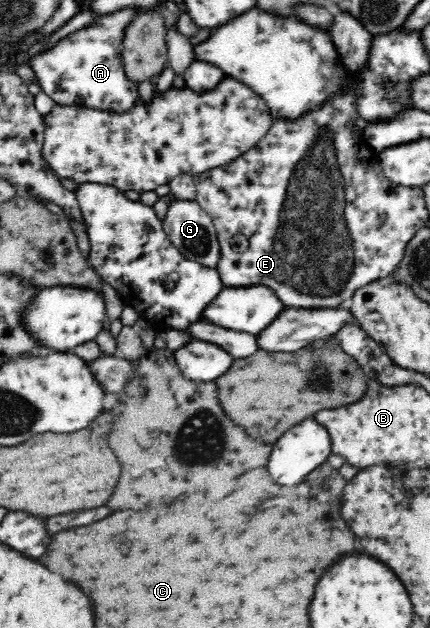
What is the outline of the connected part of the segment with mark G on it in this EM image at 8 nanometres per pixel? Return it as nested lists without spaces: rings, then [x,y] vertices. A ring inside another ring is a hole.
[[[169,199],[168,213],[162,222],[163,231],[171,241],[171,244],[191,262],[196,262],[205,268],[219,266],[221,249],[216,234],[215,224],[211,215],[207,214],[196,200],[172,200]]]

